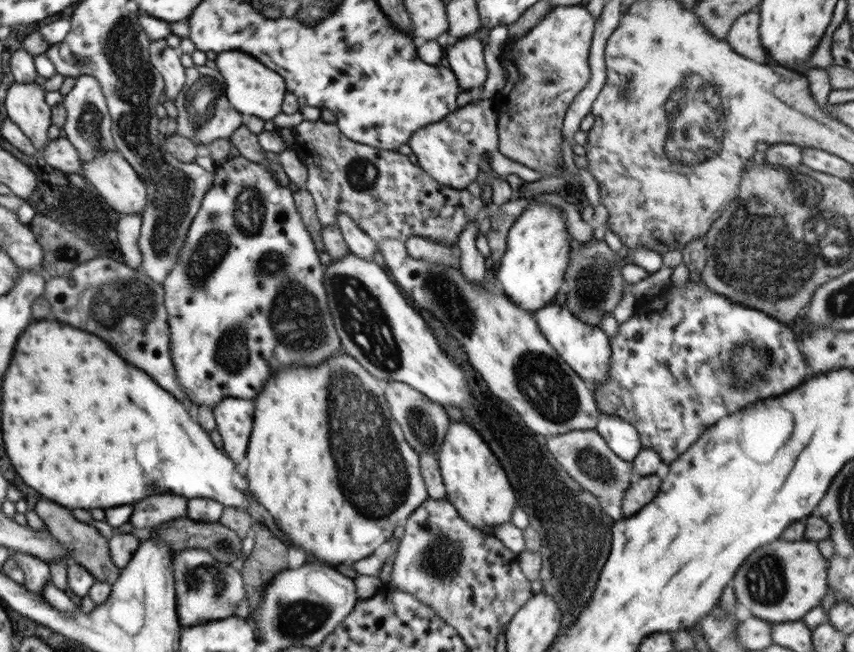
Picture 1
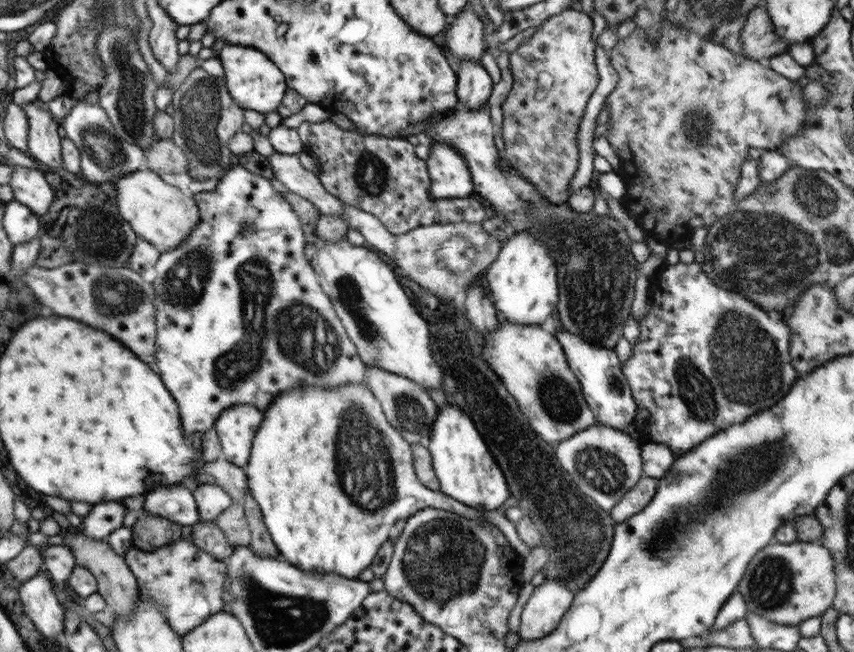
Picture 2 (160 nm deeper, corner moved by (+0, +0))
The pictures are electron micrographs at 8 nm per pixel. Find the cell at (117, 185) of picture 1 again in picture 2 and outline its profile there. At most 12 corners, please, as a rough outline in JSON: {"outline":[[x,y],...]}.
{"outline":[[148,168],[110,182],[122,218],[161,252],[201,219],[194,193]]}

